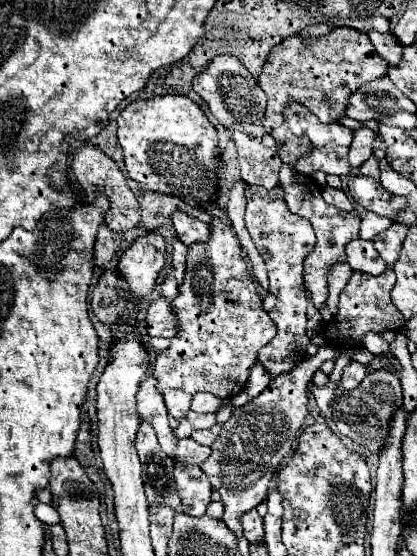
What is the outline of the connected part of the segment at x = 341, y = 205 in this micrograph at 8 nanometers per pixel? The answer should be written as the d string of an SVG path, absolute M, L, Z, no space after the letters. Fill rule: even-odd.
M322 187L322 199L328 203L328 205L334 205L342 211L352 211L354 213L354 207L352 207L352 201L346 197L344 191L340 189L332 189L332 187Z

